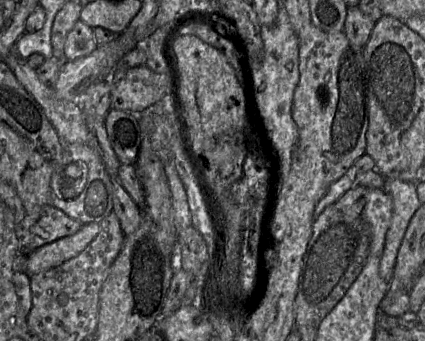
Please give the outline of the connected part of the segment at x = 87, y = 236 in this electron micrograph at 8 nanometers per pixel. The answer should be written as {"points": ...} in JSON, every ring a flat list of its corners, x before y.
{"points":[[100,222,83,224,75,234,37,248,27,256,25,273,32,276,78,256,96,237,99,230]]}

